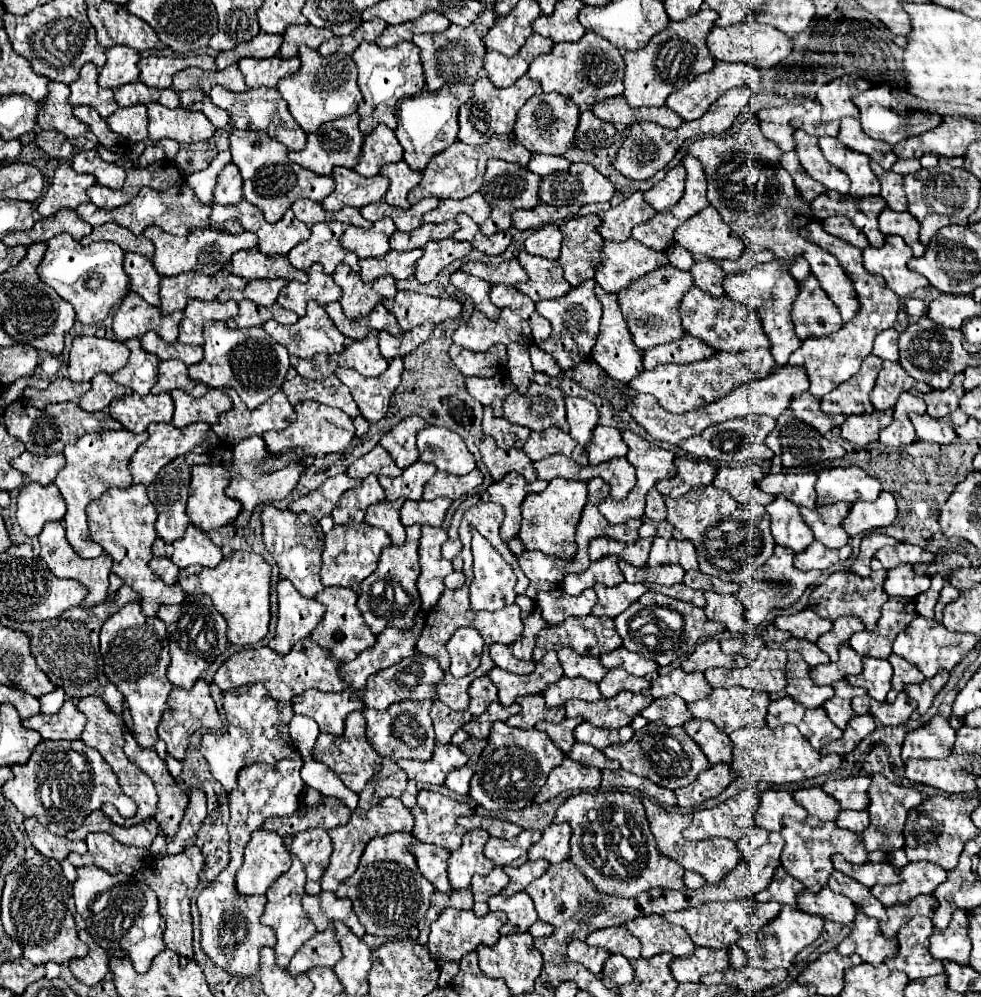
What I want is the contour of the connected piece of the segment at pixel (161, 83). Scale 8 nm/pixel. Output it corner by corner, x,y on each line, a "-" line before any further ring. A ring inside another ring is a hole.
145,56
139,60
139,80
151,88
169,88
171,76
187,66
199,66
203,70
215,70
215,58
201,56

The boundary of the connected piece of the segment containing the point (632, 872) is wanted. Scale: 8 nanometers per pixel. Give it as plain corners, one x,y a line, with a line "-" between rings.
603,790
581,792
559,806
555,822
571,824
573,836
569,860
585,872
599,892
617,898
635,898
651,888
685,888
685,870
657,850
639,796

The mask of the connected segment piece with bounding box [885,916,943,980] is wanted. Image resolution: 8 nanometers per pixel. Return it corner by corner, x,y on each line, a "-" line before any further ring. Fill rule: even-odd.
915,916
907,924
901,926
899,938
899,952
897,956
889,958
885,964
891,970
901,970
909,976
909,980
927,978
933,974
943,974
943,962
935,960
927,948
929,934
933,932
931,918

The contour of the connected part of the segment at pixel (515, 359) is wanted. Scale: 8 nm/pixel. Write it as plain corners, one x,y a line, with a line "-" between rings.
513,342
513,344
507,346
507,356
509,356
507,372
513,380
513,384
517,386
517,392
527,392
529,384
533,382
533,374
535,374
531,360
529,360
527,346

